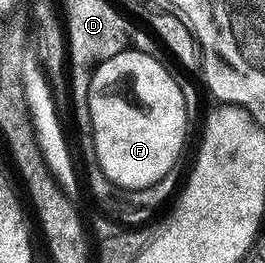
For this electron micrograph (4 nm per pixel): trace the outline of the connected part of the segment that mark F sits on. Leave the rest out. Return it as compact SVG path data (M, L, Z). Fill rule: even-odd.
M112 57L94 71L89 88L89 110L93 120L92 156L99 159L103 175L107 175L124 189L134 189L141 185L151 187L152 184L159 183L161 177L170 176L174 172L173 161L181 157L181 137L189 133L189 117L181 113L181 93L173 89L172 75L165 73L164 67L157 64L161 63L156 57Z

